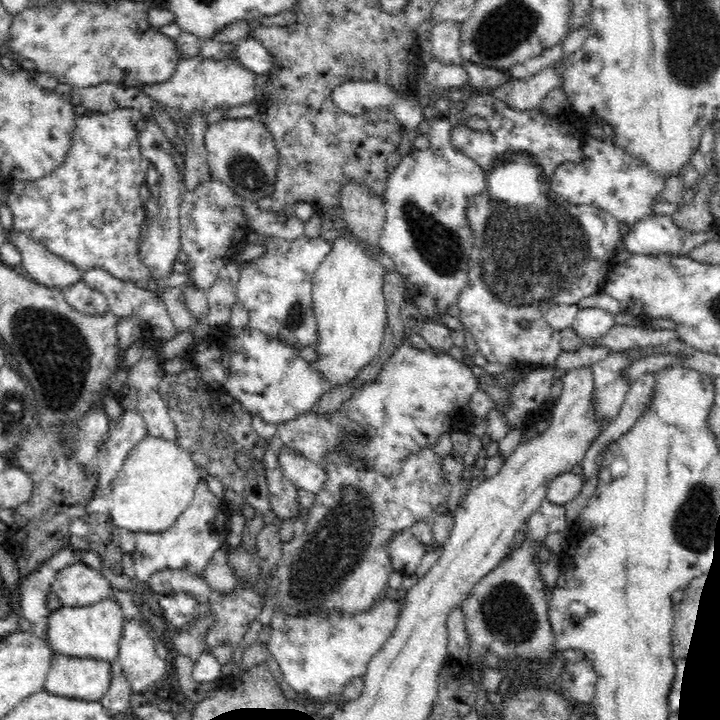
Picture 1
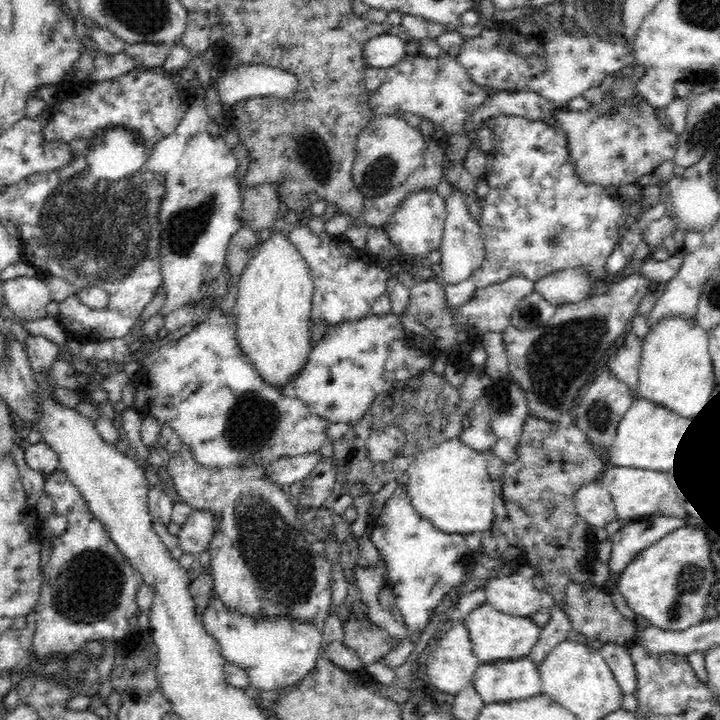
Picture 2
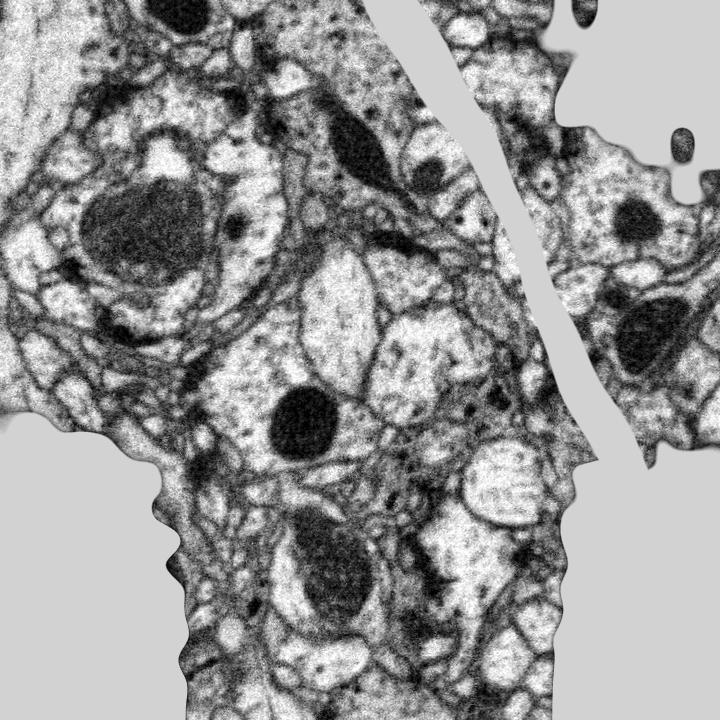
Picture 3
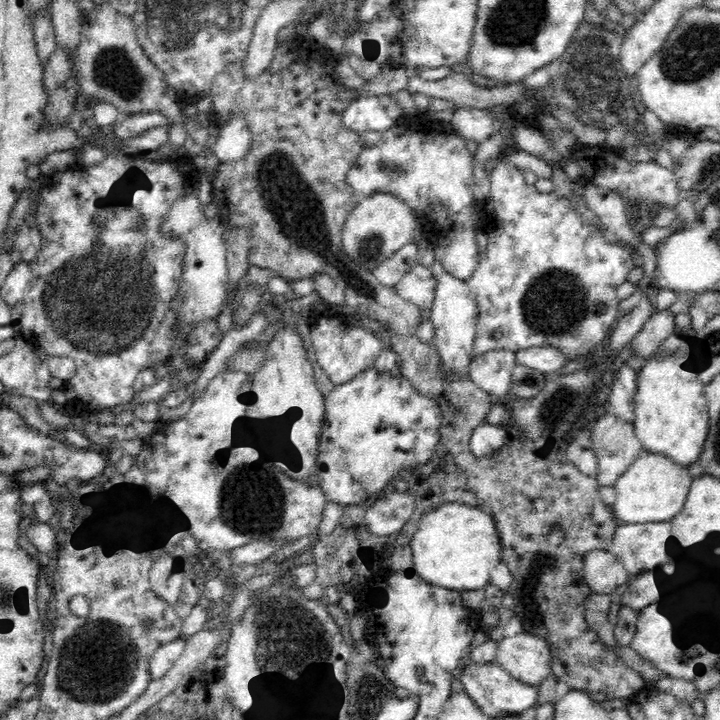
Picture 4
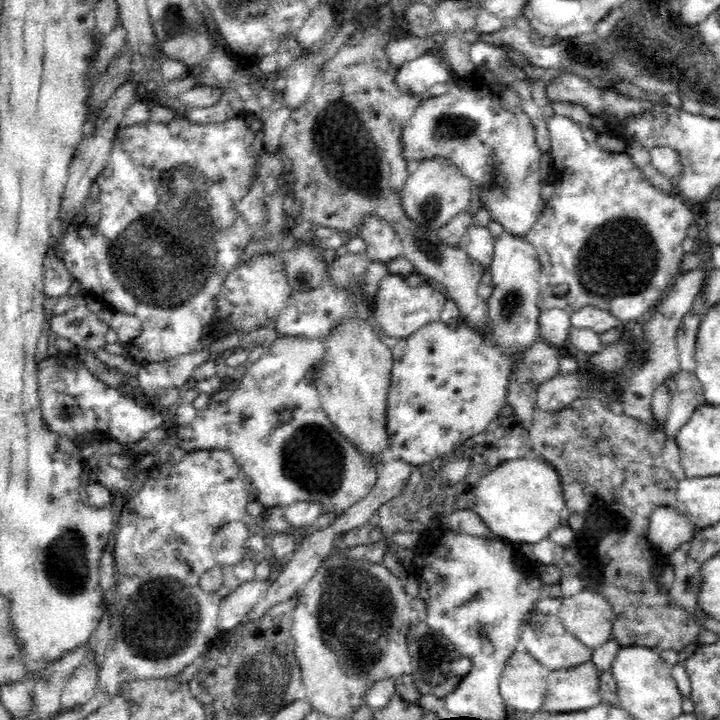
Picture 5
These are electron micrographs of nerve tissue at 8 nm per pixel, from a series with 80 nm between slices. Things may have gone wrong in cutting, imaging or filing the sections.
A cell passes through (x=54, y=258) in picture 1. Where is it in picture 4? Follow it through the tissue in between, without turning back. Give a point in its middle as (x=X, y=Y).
(x=545, y=361)

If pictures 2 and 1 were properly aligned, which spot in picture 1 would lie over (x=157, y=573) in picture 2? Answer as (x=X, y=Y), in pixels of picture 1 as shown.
(x=439, y=596)

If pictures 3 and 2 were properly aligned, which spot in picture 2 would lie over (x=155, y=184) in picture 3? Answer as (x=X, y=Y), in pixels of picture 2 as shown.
(x=109, y=182)

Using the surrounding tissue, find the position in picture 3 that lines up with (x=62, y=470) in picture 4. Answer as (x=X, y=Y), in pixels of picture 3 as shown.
(x=112, y=397)

